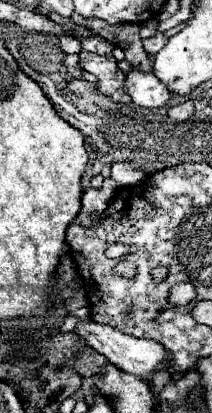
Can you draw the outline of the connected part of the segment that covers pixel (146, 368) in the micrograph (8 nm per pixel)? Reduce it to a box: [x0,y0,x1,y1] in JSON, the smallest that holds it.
[68,306,170,396]

